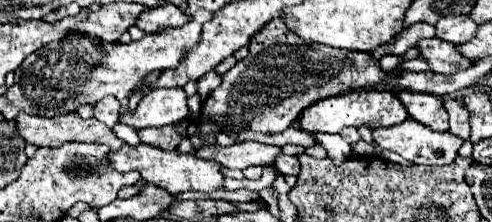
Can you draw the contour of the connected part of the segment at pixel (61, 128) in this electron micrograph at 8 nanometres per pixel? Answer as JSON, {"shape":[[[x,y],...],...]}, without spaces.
{"shape":[[[20,112],[16,116],[18,132],[28,144],[56,148],[64,142],[100,142],[106,144],[110,150],[118,150],[124,146],[112,128],[106,128],[100,120],[88,118],[84,120],[78,112],[54,116],[54,118],[38,118]]]}

